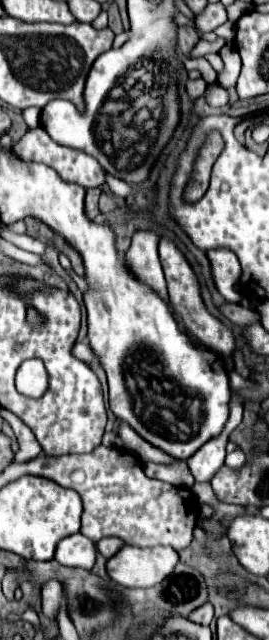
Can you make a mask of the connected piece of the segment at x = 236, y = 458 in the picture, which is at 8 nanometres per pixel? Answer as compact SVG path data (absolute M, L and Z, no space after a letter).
M237 449L237 451L233 451L233 453L227 453L225 465L227 465L227 467L231 467L231 469L239 469L239 467L243 467L243 463L245 463L245 461L247 461L245 453L243 453L241 449Z

